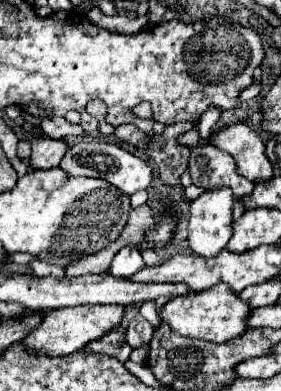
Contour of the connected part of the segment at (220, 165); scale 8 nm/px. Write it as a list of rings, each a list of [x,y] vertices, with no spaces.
[[[214,145],[194,147],[190,153],[188,171],[194,185],[202,189],[214,189],[214,187],[226,185],[226,187],[232,187],[236,199],[252,193],[254,189],[252,181],[238,175],[232,155],[226,151],[220,151]]]

